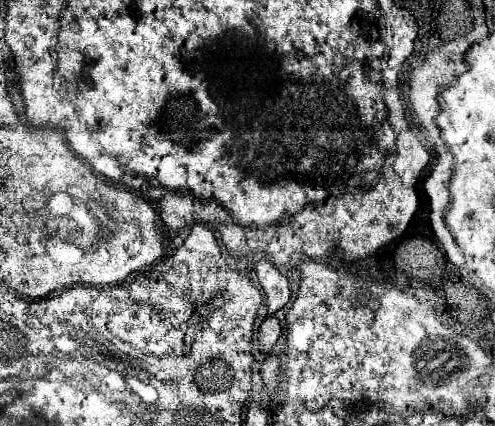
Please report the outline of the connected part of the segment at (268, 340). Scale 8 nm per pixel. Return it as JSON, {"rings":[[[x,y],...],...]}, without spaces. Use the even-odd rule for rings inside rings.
{"rings":[[[275,316],[265,318],[265,322],[261,324],[261,330],[259,330],[259,340],[257,340],[261,354],[269,354],[271,352],[271,348],[275,346],[279,334],[281,334],[279,320]]]}

